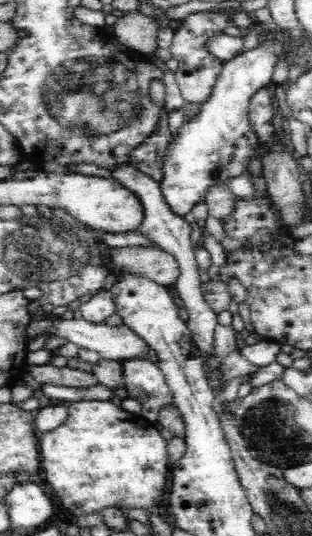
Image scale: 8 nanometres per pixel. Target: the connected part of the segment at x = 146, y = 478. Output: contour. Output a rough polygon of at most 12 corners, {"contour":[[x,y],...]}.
{"contour":[[100,400],[39,434],[76,517],[150,508],[169,461],[154,422]]}

